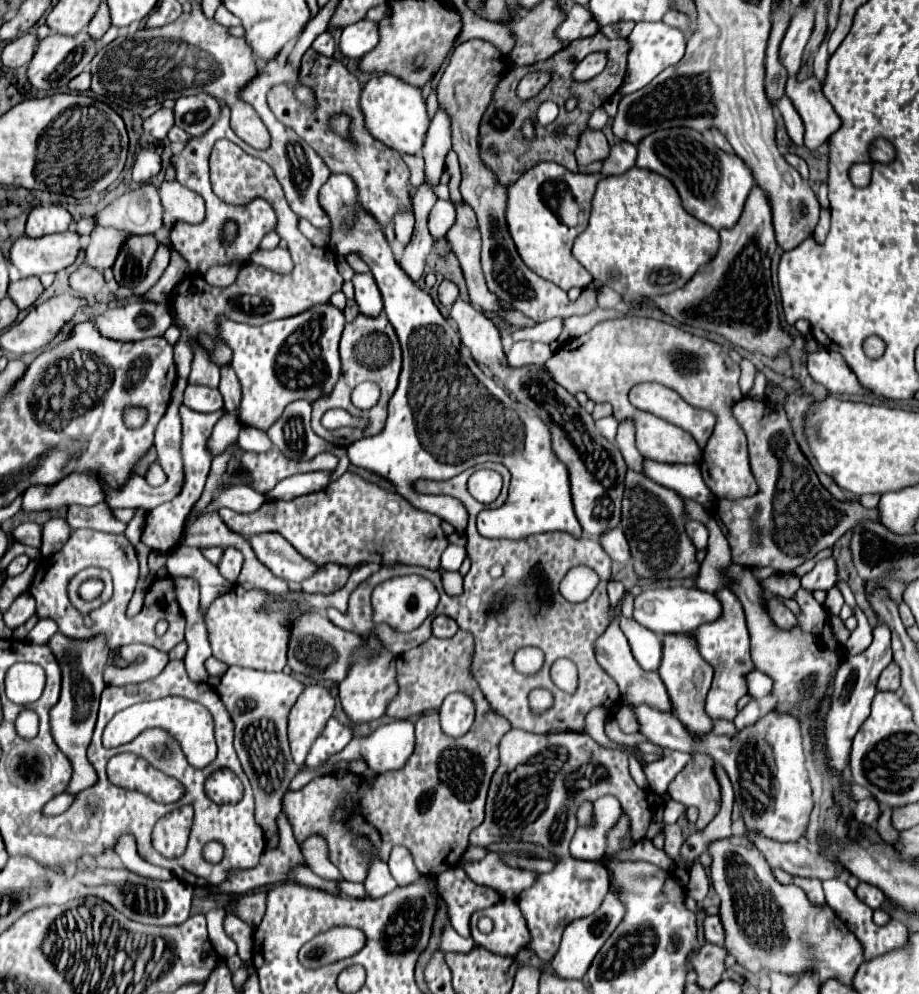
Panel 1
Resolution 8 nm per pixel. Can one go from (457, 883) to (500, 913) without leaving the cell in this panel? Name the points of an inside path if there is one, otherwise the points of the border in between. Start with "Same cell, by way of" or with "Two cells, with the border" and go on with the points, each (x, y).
Two cells, with the border (470, 937), (470, 919), (472, 913), (475, 913), (477, 910), (493, 907), (493, 904), (496, 904), (498, 902), (498, 899), (501, 898)

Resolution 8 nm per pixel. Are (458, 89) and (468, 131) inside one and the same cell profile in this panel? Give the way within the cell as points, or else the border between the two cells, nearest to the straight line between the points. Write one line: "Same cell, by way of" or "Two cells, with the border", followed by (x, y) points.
Same cell, by way of (464, 110)

